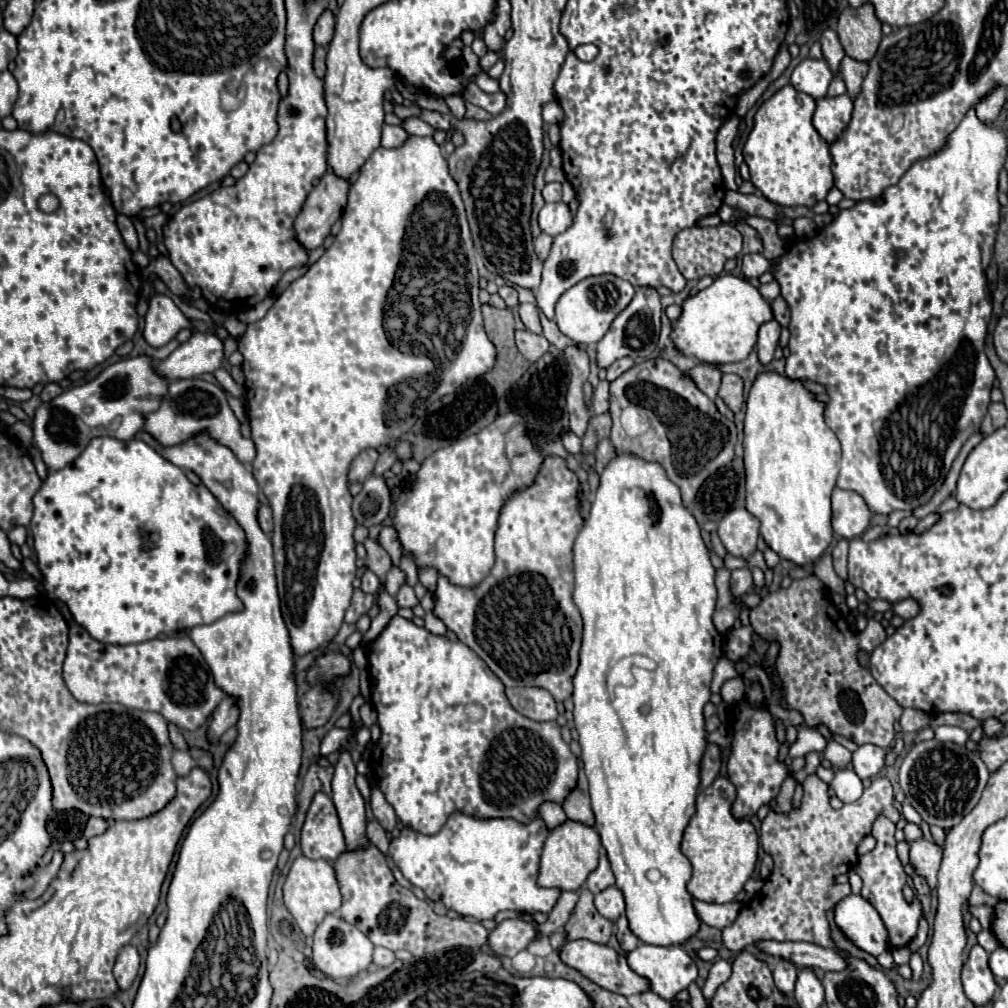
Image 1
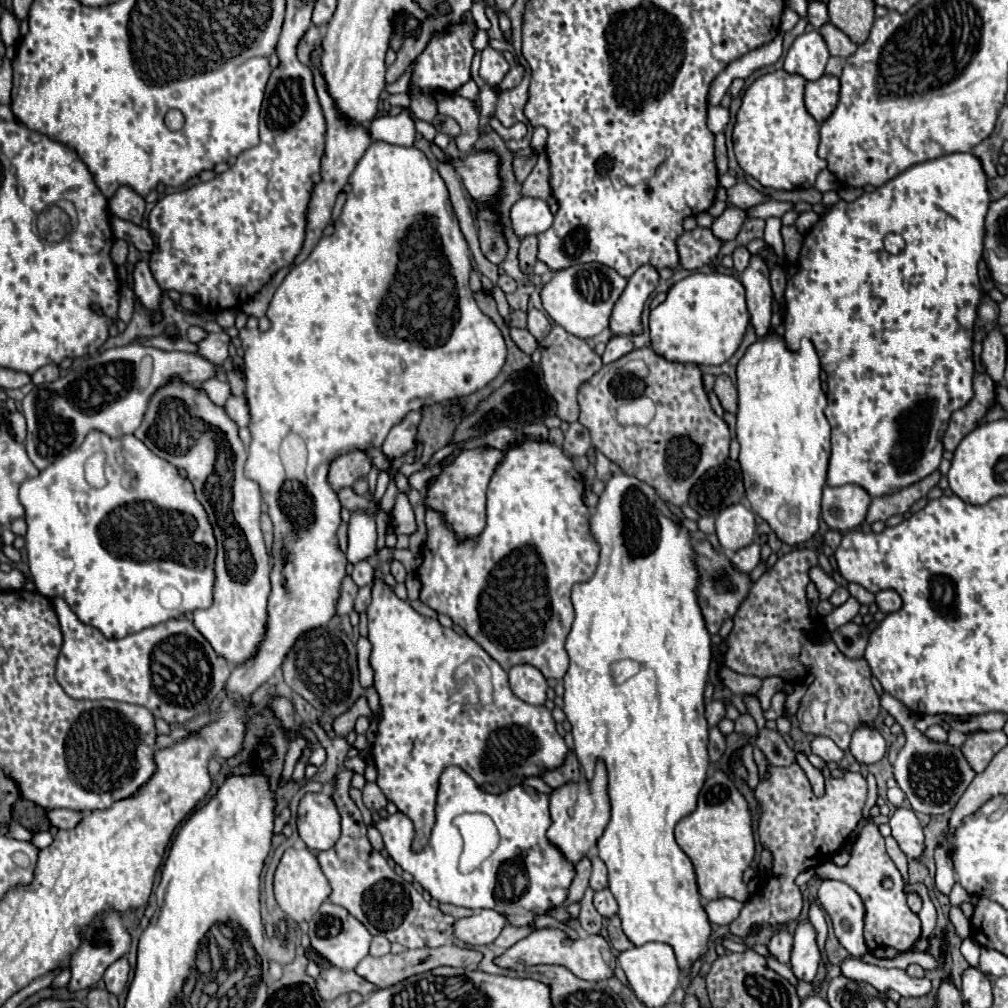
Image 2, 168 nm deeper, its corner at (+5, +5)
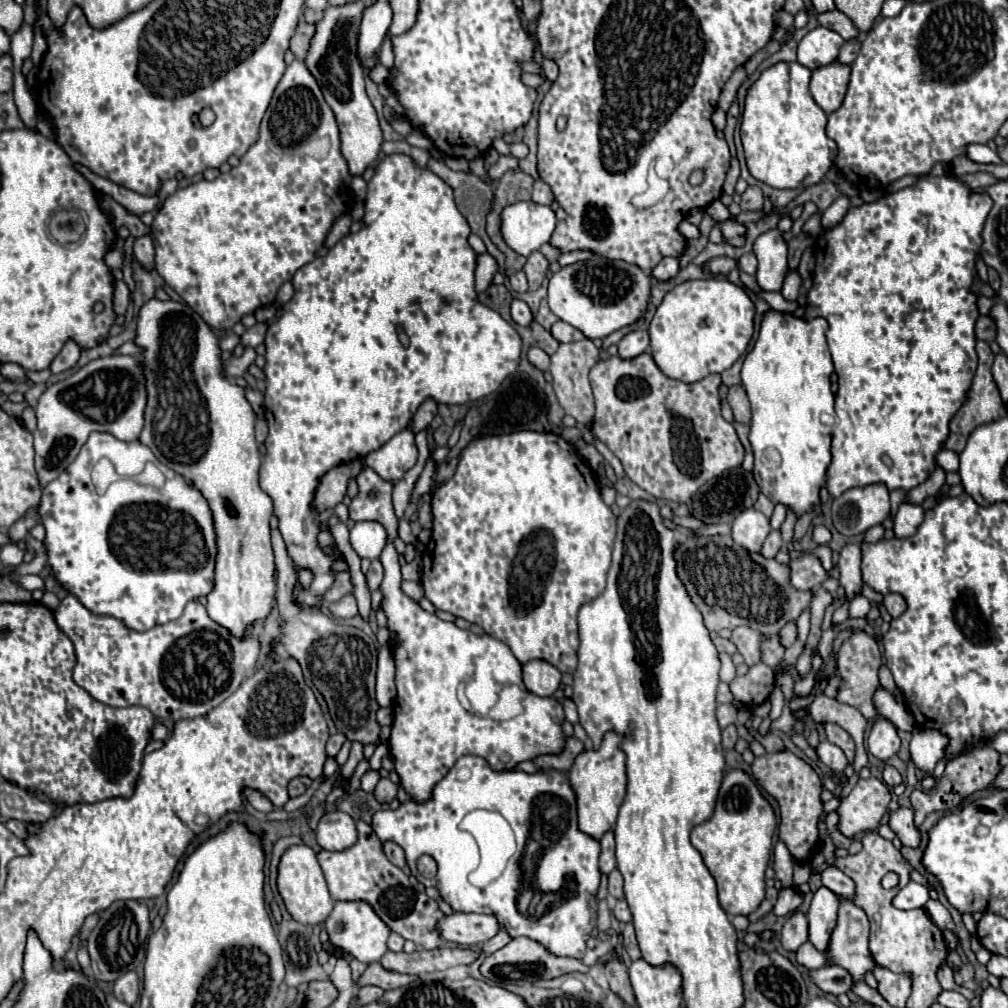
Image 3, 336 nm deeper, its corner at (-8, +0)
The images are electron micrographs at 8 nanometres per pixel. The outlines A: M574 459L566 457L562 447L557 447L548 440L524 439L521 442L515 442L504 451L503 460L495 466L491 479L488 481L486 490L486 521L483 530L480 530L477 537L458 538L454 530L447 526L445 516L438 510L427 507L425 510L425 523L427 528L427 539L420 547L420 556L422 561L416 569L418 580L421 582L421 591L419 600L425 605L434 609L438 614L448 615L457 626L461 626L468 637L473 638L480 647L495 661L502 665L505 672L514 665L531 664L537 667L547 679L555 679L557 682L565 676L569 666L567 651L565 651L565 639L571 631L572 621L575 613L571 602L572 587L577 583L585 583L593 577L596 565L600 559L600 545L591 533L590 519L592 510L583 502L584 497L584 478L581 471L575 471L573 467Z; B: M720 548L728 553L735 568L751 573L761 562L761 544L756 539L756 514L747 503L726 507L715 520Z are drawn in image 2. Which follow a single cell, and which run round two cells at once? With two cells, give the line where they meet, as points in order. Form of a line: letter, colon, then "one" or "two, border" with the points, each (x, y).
A: one
B: two, border (755, 539), (742, 547), (729, 555)

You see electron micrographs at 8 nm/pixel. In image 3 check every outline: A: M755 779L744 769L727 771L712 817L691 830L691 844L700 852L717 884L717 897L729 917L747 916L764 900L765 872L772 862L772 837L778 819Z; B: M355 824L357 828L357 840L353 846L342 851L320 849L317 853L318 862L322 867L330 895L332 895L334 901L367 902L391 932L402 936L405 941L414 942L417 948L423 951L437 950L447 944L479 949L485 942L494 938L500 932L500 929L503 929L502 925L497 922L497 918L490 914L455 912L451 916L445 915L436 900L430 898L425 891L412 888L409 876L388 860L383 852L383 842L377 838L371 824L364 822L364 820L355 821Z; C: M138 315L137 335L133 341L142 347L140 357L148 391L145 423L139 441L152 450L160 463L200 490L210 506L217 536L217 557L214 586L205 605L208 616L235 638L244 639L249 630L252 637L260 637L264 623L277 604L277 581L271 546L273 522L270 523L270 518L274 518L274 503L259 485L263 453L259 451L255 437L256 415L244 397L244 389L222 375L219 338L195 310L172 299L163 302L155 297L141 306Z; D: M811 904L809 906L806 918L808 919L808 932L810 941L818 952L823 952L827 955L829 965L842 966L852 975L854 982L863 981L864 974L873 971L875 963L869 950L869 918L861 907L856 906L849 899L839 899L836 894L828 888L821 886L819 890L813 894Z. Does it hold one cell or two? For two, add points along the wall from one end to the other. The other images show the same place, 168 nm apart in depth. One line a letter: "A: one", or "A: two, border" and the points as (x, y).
A: one
B: two, border (444, 914), (437, 923), (437, 927), (440, 935), (448, 943)
C: one
D: two, border (841, 899), (837, 909), (836, 923), (828, 942), (827, 953)

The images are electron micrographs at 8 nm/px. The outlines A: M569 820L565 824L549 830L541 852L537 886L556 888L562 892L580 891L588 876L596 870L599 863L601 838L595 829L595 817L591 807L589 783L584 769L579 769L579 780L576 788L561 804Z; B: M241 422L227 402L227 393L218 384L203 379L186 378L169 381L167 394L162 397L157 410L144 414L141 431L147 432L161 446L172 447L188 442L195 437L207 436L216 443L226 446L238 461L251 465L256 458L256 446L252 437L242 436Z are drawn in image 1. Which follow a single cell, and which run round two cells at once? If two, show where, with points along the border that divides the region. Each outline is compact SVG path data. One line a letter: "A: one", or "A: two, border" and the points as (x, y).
A: two, border (568, 820), (579, 821), (594, 827)
B: one

